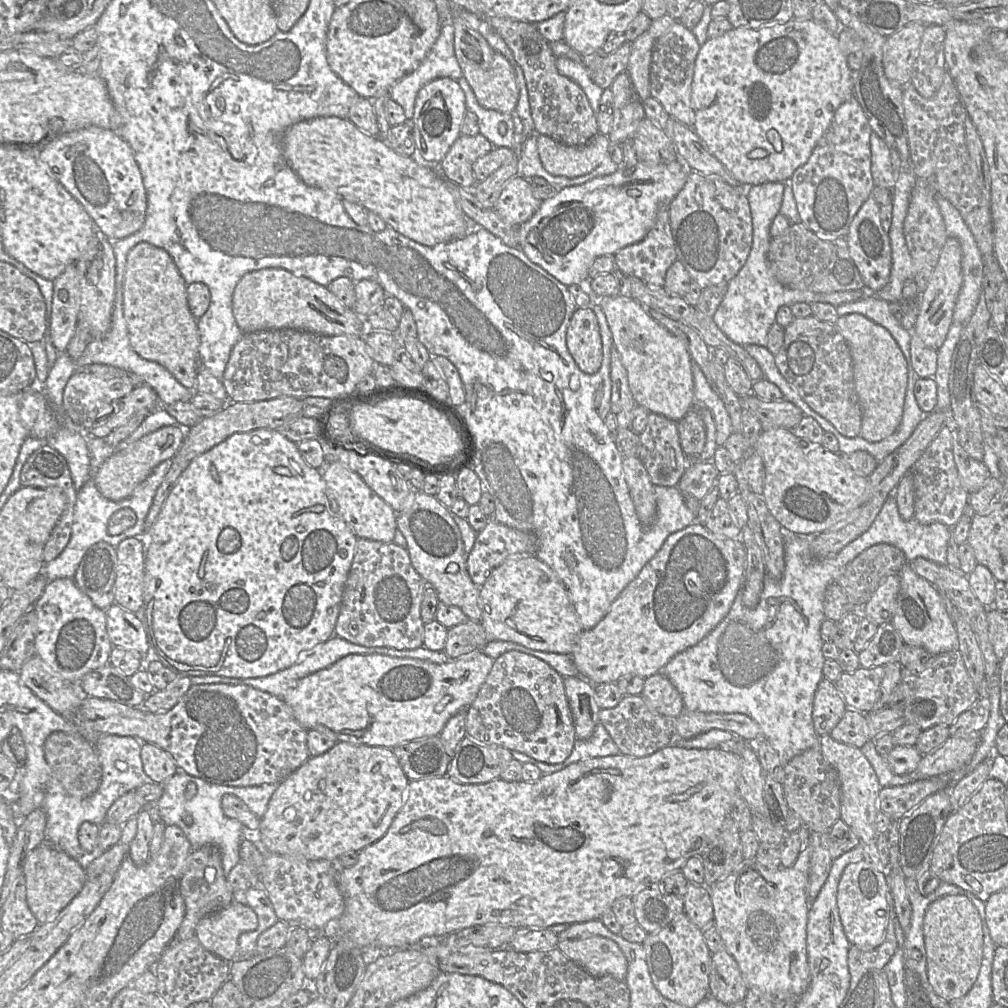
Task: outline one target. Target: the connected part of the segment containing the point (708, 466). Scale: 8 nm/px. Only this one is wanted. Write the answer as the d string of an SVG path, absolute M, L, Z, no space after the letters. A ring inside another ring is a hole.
M694 462L687 466L677 486L680 492L702 500L716 484L719 475L712 462Z

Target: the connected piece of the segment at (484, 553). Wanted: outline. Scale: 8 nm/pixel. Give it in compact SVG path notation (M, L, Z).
M490 521L477 532L466 566L472 582L481 587L490 573L510 557L536 555L537 538L526 532Z

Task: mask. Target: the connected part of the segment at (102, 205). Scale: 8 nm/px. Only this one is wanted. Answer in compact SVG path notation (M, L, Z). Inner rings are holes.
M88 126L64 133L39 147L37 158L85 208L97 231L117 241L144 224L147 195L129 144L112 130Z

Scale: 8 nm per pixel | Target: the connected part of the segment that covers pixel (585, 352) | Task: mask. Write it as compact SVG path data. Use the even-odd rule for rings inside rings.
M577 307L566 332L567 348L578 368L595 374L602 363L602 339L592 307Z

